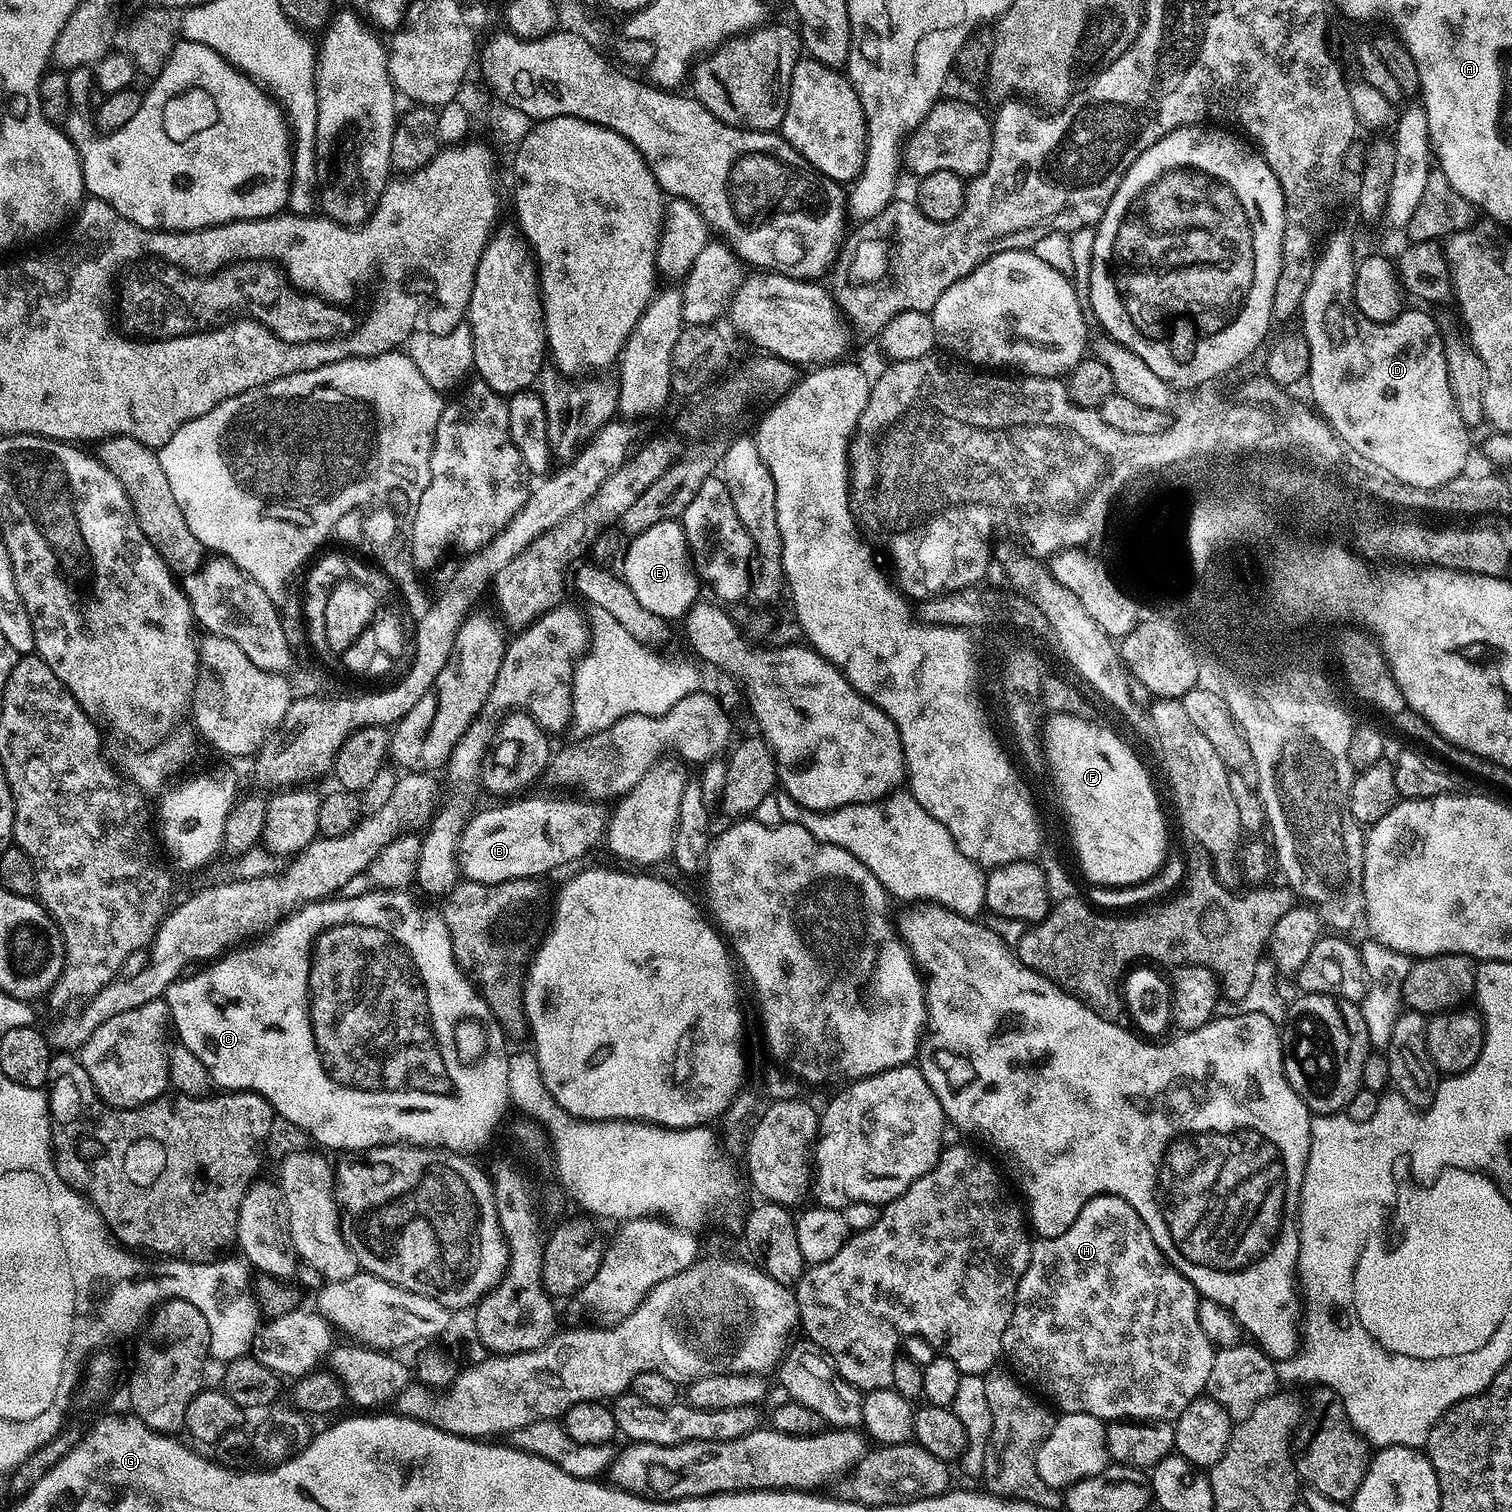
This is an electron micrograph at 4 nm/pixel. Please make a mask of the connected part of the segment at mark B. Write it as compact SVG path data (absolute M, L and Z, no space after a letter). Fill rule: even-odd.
M528 796L513 799L511 802L500 802L497 808L484 808L477 816L473 815L468 821L467 827L464 828L464 834L460 839L460 871L467 879L478 882L479 884L501 884L507 880L531 880L533 878L541 878L547 872L552 872L555 868L564 868L567 864L572 864L575 860L580 860L596 843L603 841L606 836L606 829L610 819L609 809L604 809L600 802L588 800L571 800L568 796Z

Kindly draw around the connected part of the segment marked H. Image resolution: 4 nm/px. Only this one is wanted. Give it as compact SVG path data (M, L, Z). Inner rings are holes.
M1095 1196L1084 1203L1078 1218L1066 1231L1054 1238L1040 1238L1033 1243L1030 1262L1018 1282L1012 1317L1006 1326L1003 1355L1012 1359L1013 1369L1024 1371L1025 1381L1033 1380L1046 1395L1052 1396L1051 1403L1057 1409L1060 1407L1061 1413L1090 1414L1105 1422L1127 1419L1175 1421L1182 1410L1186 1410L1186 1406L1190 1406L1190 1402L1197 1400L1207 1389L1214 1349L1206 1334L1202 1334L1202 1326L1198 1326L1196 1287L1158 1250L1154 1238L1150 1238L1150 1230L1146 1230L1142 1218L1138 1218L1131 1204L1127 1204L1122 1196Z

